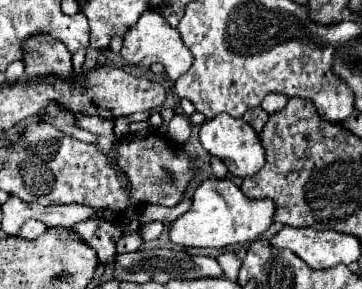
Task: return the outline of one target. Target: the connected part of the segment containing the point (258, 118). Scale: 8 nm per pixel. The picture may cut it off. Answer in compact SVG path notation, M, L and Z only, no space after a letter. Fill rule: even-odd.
M253 107L253 109L249 109L245 115L243 115L243 119L245 121L249 121L253 127L255 127L255 131L259 133L261 129L263 129L263 125L265 125L265 121L267 121L267 111L263 111L261 107Z

